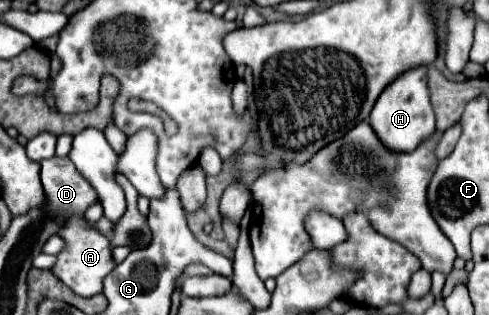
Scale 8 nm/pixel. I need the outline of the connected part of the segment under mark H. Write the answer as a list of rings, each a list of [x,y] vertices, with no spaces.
[[[426,67],[406,71],[406,75],[400,75],[394,83],[390,83],[380,93],[368,121],[380,143],[392,153],[410,153],[418,149],[426,139],[430,139],[436,129],[434,129],[434,111],[426,87]]]

